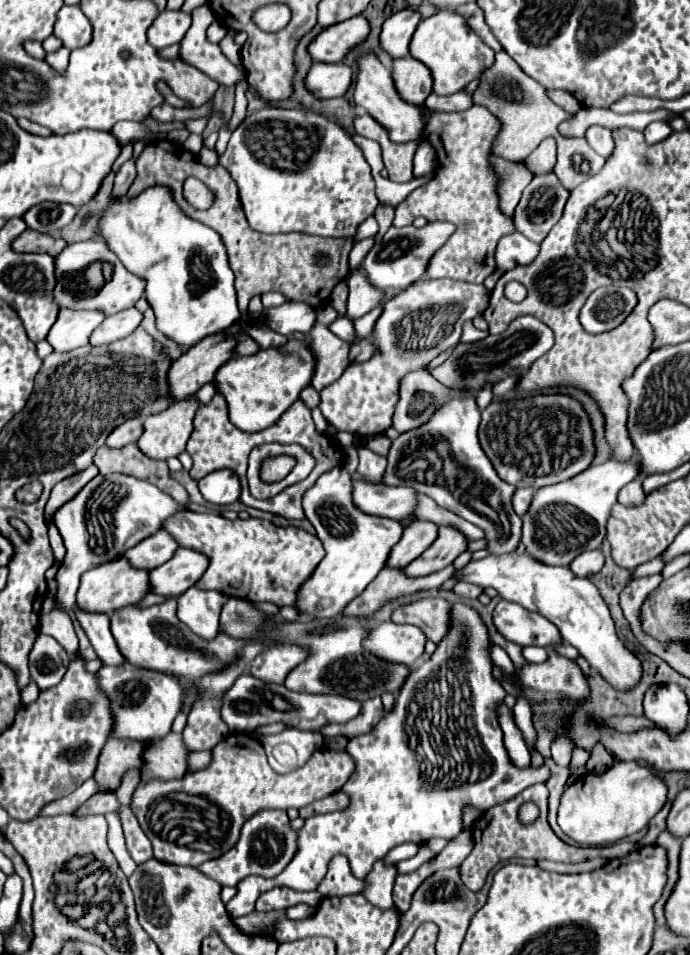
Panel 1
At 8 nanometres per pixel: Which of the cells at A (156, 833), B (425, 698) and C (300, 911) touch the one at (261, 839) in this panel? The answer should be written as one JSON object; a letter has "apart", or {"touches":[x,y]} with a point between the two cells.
{"A":{"touches":[239,833]},"B":{"touches":[279,872]},"C":"apart"}

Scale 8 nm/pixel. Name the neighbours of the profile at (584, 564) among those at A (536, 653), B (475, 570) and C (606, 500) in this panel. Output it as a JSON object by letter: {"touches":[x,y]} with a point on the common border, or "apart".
{"A":"apart","B":{"touches":[576,574]},"C":{"touches":[583,553]}}

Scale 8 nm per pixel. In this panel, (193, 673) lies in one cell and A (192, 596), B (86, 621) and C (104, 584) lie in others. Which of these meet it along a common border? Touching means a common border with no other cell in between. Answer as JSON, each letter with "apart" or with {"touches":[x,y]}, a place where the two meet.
{"A":{"touches":[188,626]},"B":{"touches":[114,639]},"C":{"touches":[122,607]}}

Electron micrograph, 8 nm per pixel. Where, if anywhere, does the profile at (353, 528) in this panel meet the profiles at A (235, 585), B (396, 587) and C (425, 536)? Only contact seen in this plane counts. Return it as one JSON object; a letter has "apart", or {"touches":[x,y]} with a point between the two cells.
{"A":{"touches":[314,569]},"B":{"touches":[363,590]},"C":{"touches":[394,545]}}

